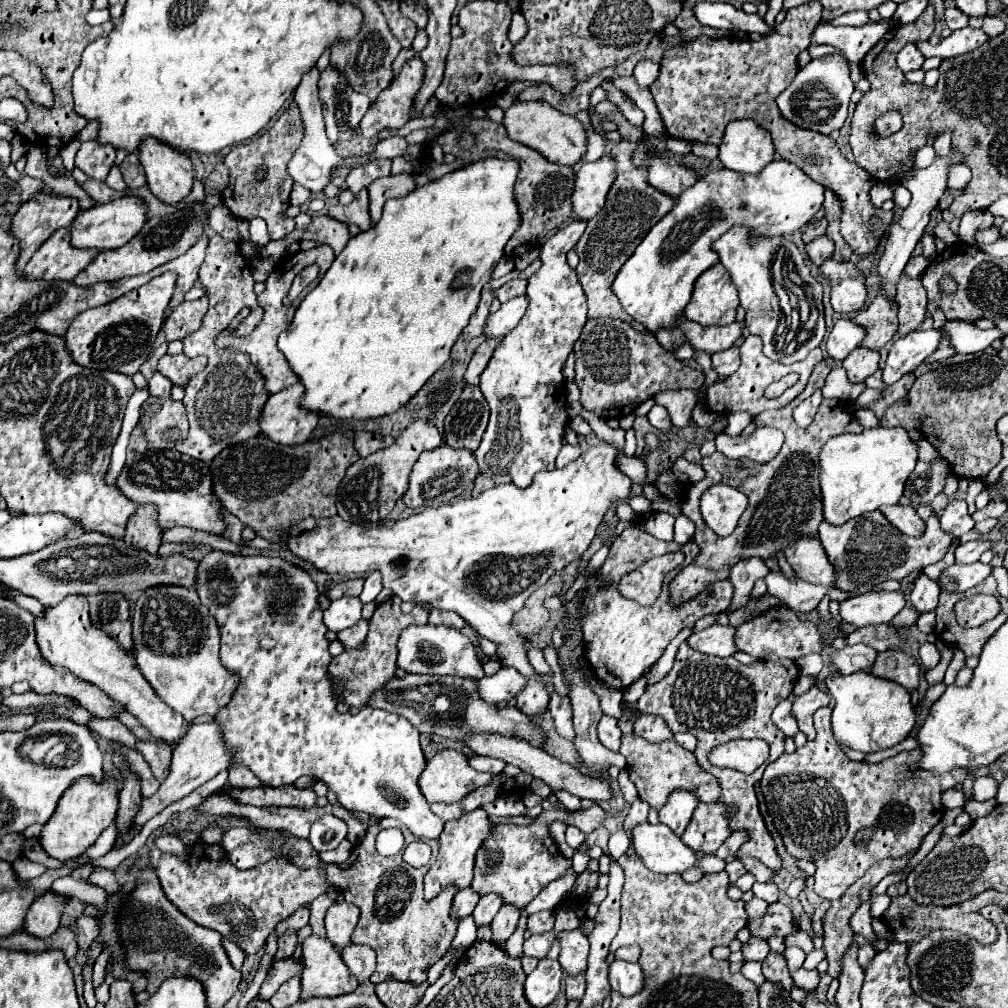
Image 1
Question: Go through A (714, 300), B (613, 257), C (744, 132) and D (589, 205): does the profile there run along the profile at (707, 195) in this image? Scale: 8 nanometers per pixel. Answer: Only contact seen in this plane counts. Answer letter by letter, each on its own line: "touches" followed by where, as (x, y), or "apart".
A: touches (694, 283)
B: touches (625, 262)
C: touches (748, 173)
D: apart

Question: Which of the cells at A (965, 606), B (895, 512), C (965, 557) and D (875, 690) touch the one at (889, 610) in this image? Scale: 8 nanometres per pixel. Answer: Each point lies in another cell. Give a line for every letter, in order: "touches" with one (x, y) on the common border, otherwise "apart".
A: apart
B: apart
C: apart
D: apart

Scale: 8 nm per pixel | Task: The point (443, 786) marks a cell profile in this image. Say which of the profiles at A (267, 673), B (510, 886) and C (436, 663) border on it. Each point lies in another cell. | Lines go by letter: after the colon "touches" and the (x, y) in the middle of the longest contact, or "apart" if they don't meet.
A: touches (419, 785)
B: apart
C: apart

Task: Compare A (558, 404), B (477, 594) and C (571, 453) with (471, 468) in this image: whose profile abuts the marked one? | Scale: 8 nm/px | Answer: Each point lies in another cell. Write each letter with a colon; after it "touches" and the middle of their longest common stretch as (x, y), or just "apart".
A: touches (477, 461)
B: touches (441, 505)
C: apart

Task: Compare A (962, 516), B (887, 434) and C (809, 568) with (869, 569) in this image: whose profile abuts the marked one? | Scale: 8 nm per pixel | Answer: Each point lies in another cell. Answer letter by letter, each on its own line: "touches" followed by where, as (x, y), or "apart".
A: touches (943, 530)
B: touches (848, 519)
C: touches (828, 559)

